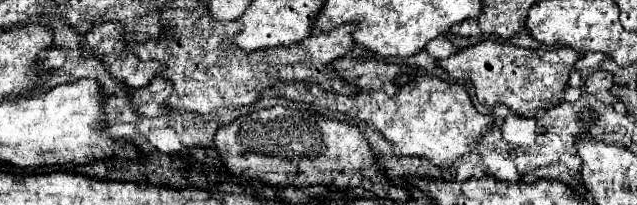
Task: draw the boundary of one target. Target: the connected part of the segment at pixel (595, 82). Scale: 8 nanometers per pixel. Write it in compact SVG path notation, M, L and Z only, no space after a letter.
M597 71L585 81L585 91L603 101L605 105L613 105L617 101L609 91L611 87L613 87L613 75L607 71Z

